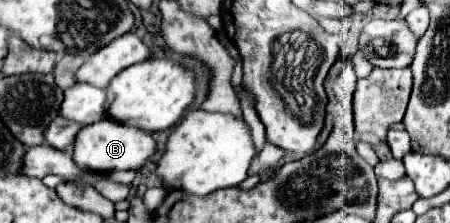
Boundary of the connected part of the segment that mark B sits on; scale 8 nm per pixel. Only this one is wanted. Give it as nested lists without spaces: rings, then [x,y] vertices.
[[[103,118],[95,124],[83,126],[73,144],[73,162],[81,170],[89,172],[111,172],[111,170],[137,170],[155,154],[155,138],[151,132],[137,130],[115,120]]]

